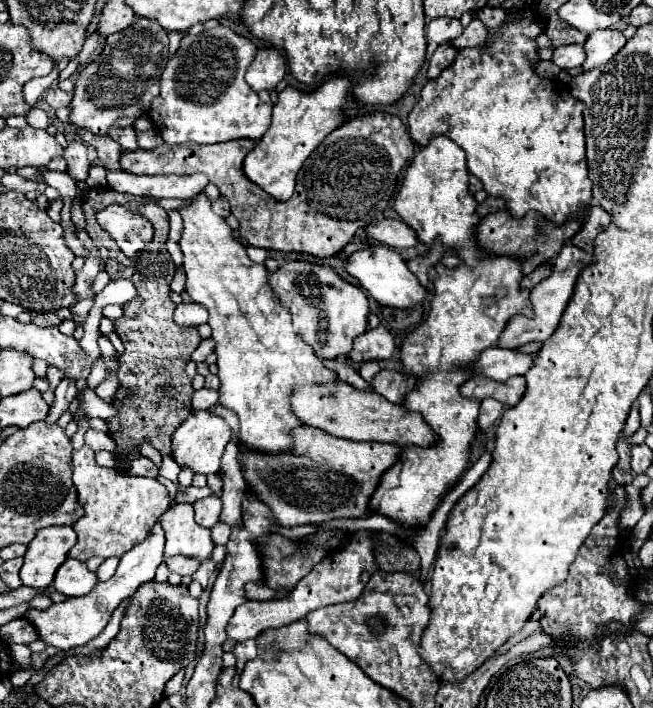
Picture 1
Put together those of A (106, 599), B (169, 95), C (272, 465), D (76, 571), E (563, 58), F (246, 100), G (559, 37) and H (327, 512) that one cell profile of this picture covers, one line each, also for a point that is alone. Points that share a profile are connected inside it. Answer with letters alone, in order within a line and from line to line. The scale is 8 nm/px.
A
B F
C H
D
E
G

